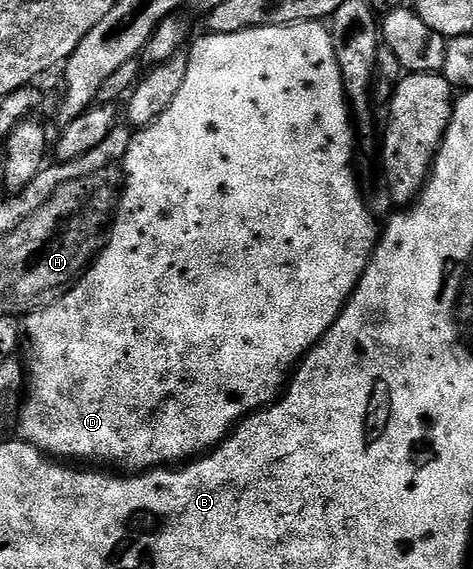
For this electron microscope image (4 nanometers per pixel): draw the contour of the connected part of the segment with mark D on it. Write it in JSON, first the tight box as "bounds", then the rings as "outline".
{"bounds":[16,20,379,474],"outline":[[[305,20],[299,24],[249,28],[240,30],[236,34],[202,34],[202,37],[195,42],[194,49],[192,48],[193,44],[188,52],[188,74],[184,74],[184,82],[180,86],[180,91],[176,93],[176,98],[172,98],[172,106],[168,106],[168,110],[164,110],[164,114],[160,114],[156,122],[133,133],[126,151],[124,187],[121,189],[120,203],[116,208],[117,216],[109,229],[104,247],[73,288],[69,288],[55,304],[29,313],[24,320],[24,336],[27,341],[30,339],[30,364],[28,360],[28,391],[20,405],[20,419],[16,424],[16,432],[18,428],[17,435],[27,444],[39,448],[43,454],[62,462],[85,462],[90,466],[109,466],[122,474],[137,474],[151,472],[154,468],[178,466],[218,447],[233,432],[243,416],[250,416],[262,408],[267,408],[283,395],[294,369],[301,364],[302,357],[312,351],[316,342],[320,342],[320,338],[324,338],[324,334],[334,325],[336,318],[350,301],[355,286],[360,282],[362,271],[365,270],[370,259],[370,254],[378,243],[379,225],[374,225],[374,220],[370,217],[370,208],[366,205],[361,190],[358,189],[358,176],[354,173],[354,128],[350,125],[352,112],[348,107],[329,27],[316,20]]]}

